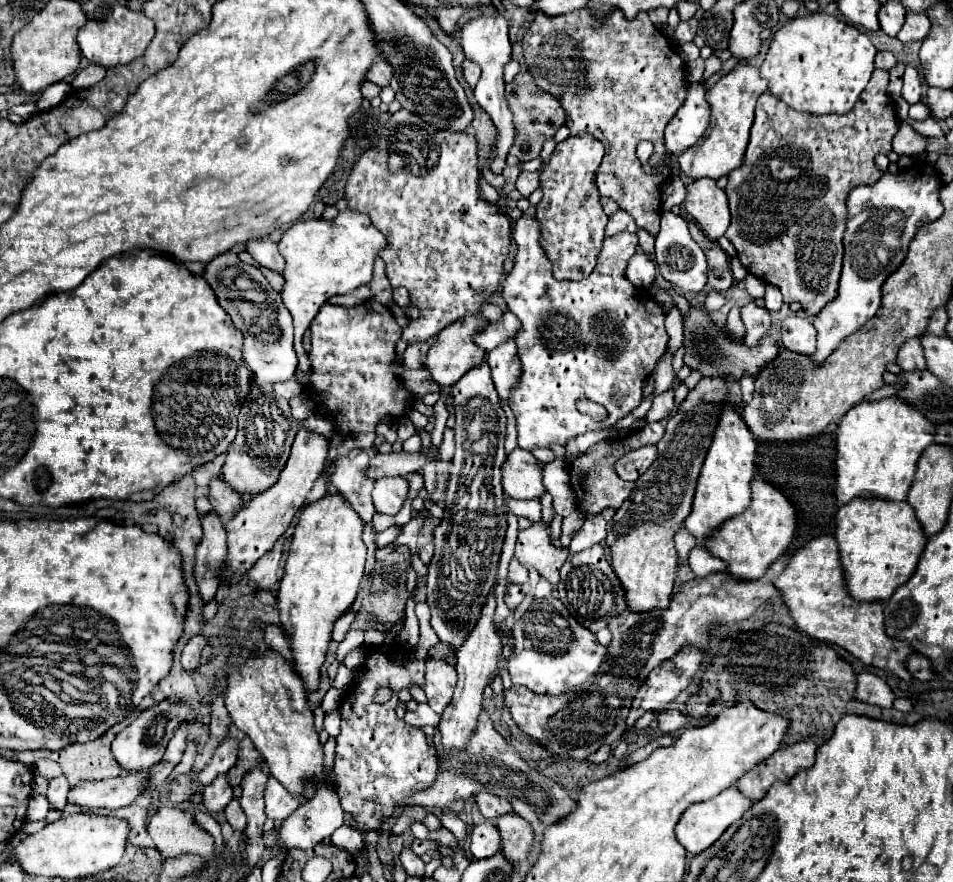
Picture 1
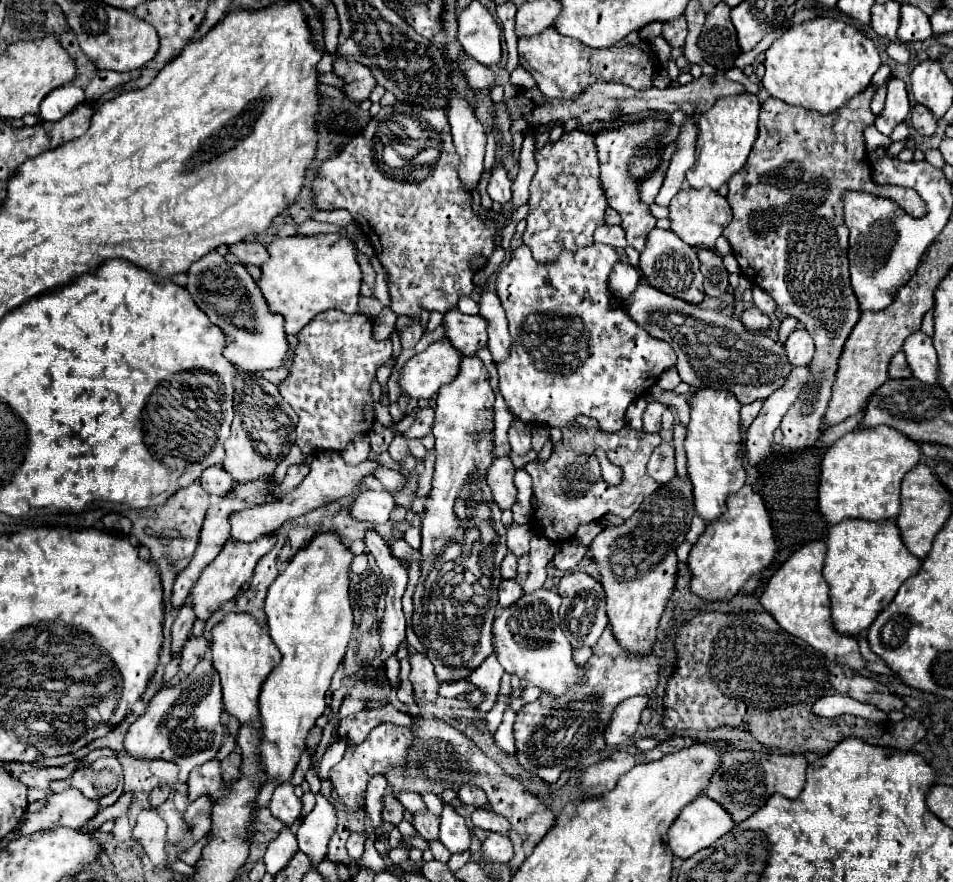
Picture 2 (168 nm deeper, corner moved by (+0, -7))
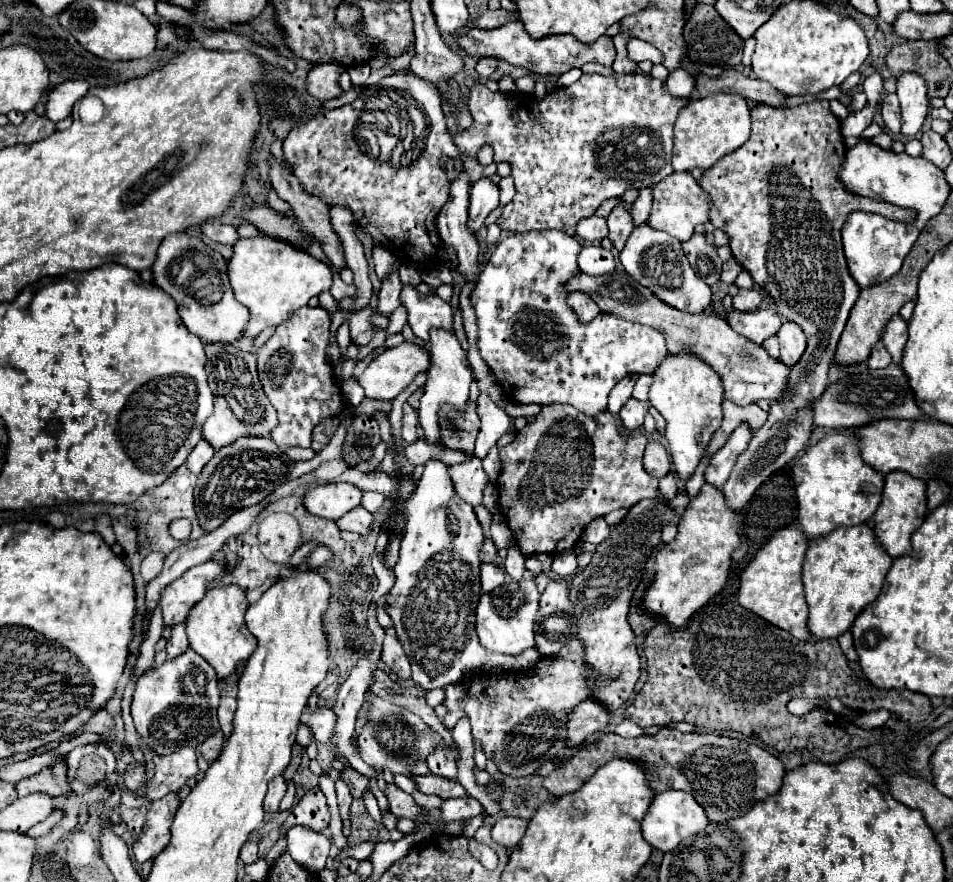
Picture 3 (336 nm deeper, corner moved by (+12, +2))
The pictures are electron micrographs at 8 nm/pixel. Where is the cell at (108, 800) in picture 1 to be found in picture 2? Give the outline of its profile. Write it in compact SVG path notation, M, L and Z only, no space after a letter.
M67 789L59 795L47 797L47 807L39 813L25 813L19 827L15 829L17 835L29 835L41 829L53 827L71 827L81 829L87 821L91 821L99 813L101 805L79 793L79 789Z

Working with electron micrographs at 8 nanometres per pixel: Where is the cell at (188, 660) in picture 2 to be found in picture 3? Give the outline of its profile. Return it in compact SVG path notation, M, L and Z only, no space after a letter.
M183 624L173 626L173 636L167 642L167 654L169 658L177 658L179 654L183 654L189 648L189 640L187 640L187 632Z

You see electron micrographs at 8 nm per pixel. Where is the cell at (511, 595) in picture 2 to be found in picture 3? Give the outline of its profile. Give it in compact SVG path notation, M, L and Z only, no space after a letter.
M481 564L481 588L483 592L491 592L493 588L501 586L505 580L505 572L497 564Z

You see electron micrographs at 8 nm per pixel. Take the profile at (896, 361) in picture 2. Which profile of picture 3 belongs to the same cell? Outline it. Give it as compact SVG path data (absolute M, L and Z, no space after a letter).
M877 342L871 350L871 356L867 360L867 366L869 368L887 368L891 364L891 356L889 352L885 350L885 346L881 342Z

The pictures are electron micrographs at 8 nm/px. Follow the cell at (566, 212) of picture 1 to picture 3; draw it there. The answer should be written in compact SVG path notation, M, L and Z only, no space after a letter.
M635 72L635 74L613 74L613 76L601 76L601 74L583 74L575 84L571 86L557 86L555 90L551 90L551 94L547 94L545 98L537 100L535 96L529 96L529 94L521 94L521 92L511 92L511 94L503 94L503 92L491 92L485 84L481 82L475 82L471 86L471 92L469 92L469 98L467 98L467 106L469 106L469 112L473 116L473 126L455 136L453 142L455 146L459 148L459 152L467 154L469 158L477 160L477 152L483 148L483 146L491 146L493 148L493 162L499 164L499 162L507 162L511 166L511 176L513 176L513 182L515 182L515 196L509 204L503 206L503 212L501 216L497 218L497 226L501 230L507 230L507 232L531 232L531 230L561 230L569 236L575 236L575 226L581 218L589 218L595 214L595 210L599 208L599 204L607 198L619 198L623 196L625 190L629 188L647 188L647 186L655 186L659 184L665 176L669 176L673 172L673 166L671 166L671 156L673 156L673 124L677 120L677 114L679 110L689 102L687 100L679 100L677 96L671 96L671 92L667 92L667 86L663 80L655 80L647 74L641 74L641 72Z

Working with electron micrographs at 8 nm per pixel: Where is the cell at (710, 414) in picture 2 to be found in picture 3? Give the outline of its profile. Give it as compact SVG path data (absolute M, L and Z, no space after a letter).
M683 350L679 354L667 354L659 368L653 372L653 384L649 388L649 404L667 420L667 442L673 458L673 466L683 482L695 472L711 436L717 432L723 420L723 382L719 374L695 354Z

